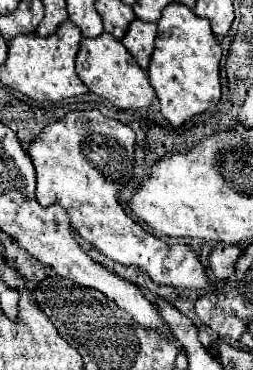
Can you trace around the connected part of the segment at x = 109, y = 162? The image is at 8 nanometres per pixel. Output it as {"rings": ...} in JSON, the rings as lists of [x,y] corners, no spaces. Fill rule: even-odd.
{"rings":[[[100,110],[68,112],[64,120],[46,126],[40,138],[28,148],[38,178],[36,200],[42,206],[64,206],[74,230],[84,240],[120,264],[138,266],[154,284],[190,290],[208,288],[210,280],[206,268],[196,260],[198,254],[192,246],[172,246],[150,236],[122,208],[118,194],[132,180],[134,146],[134,130],[118,120],[106,118]]]}

